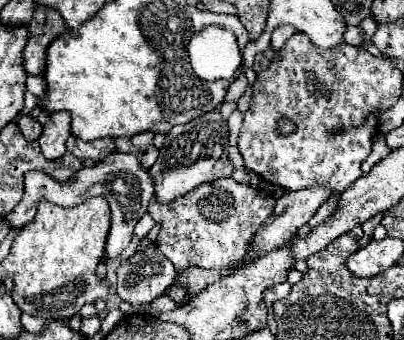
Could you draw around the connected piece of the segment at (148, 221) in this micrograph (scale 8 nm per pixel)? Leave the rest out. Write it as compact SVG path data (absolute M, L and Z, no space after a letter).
M146 212L142 218L140 218L140 222L136 224L136 228L134 228L134 234L142 240L150 230L152 230L152 226L154 226L154 218Z

